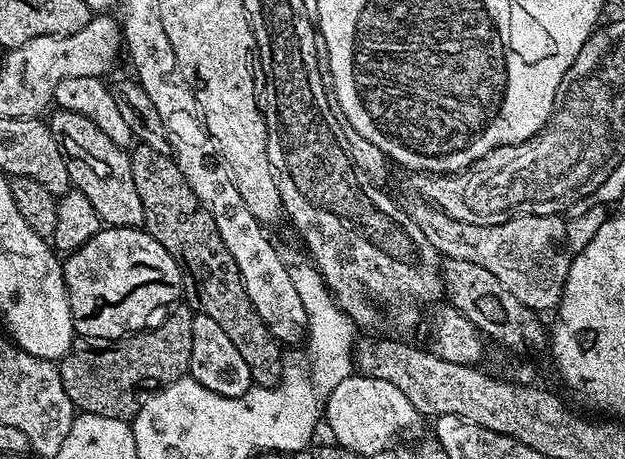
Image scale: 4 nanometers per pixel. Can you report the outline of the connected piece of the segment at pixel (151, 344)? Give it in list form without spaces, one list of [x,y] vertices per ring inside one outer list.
[[[186,302],[179,303],[163,315],[167,316],[155,328],[150,326],[145,330],[122,336],[119,340],[105,340],[91,336],[75,339],[70,351],[58,364],[60,382],[64,382],[64,390],[75,409],[79,413],[91,412],[108,418],[129,421],[138,413],[140,397],[143,394],[153,394],[187,375],[192,362],[192,322],[196,315],[195,309],[191,308],[186,305]]]

